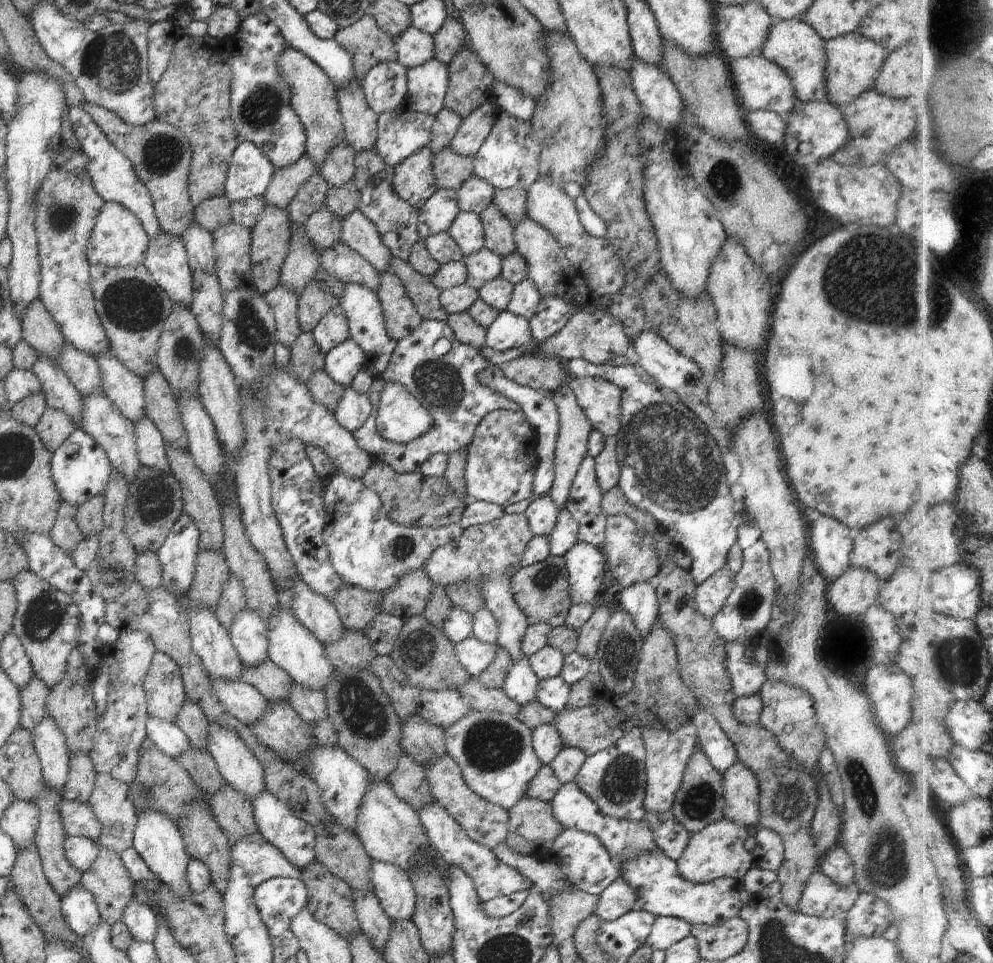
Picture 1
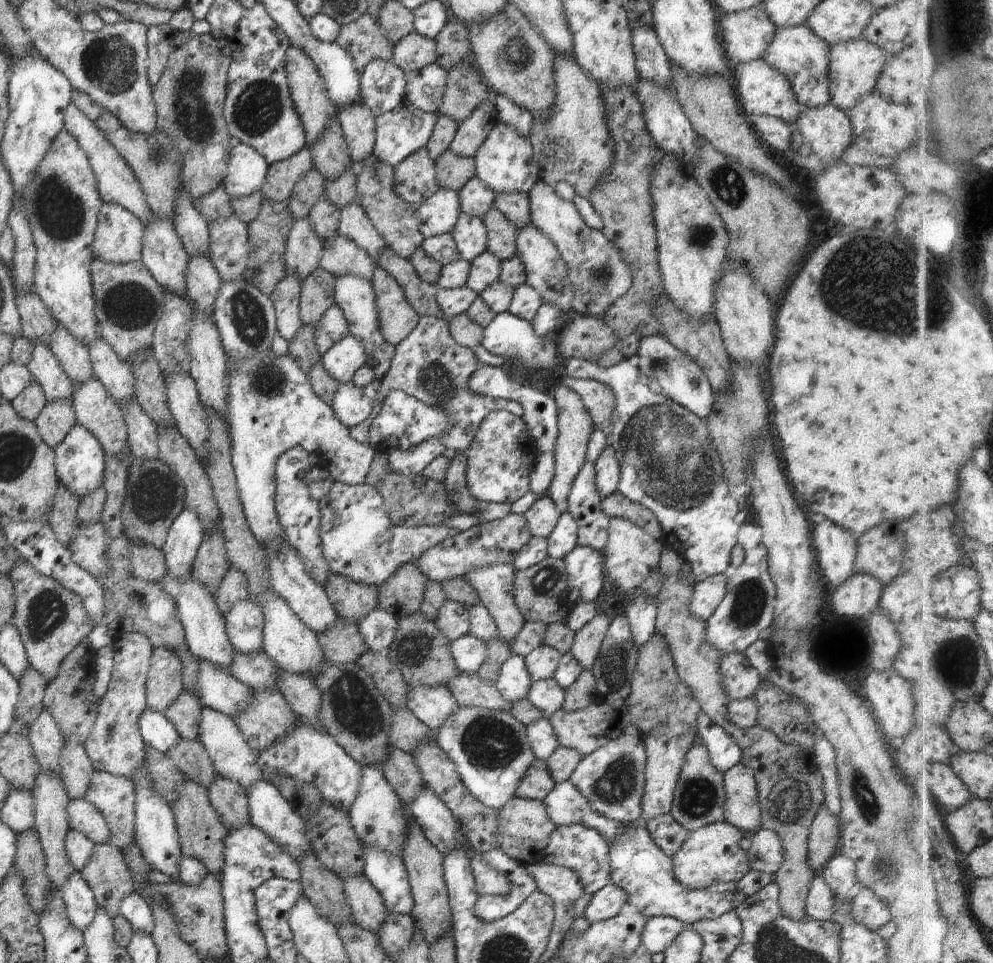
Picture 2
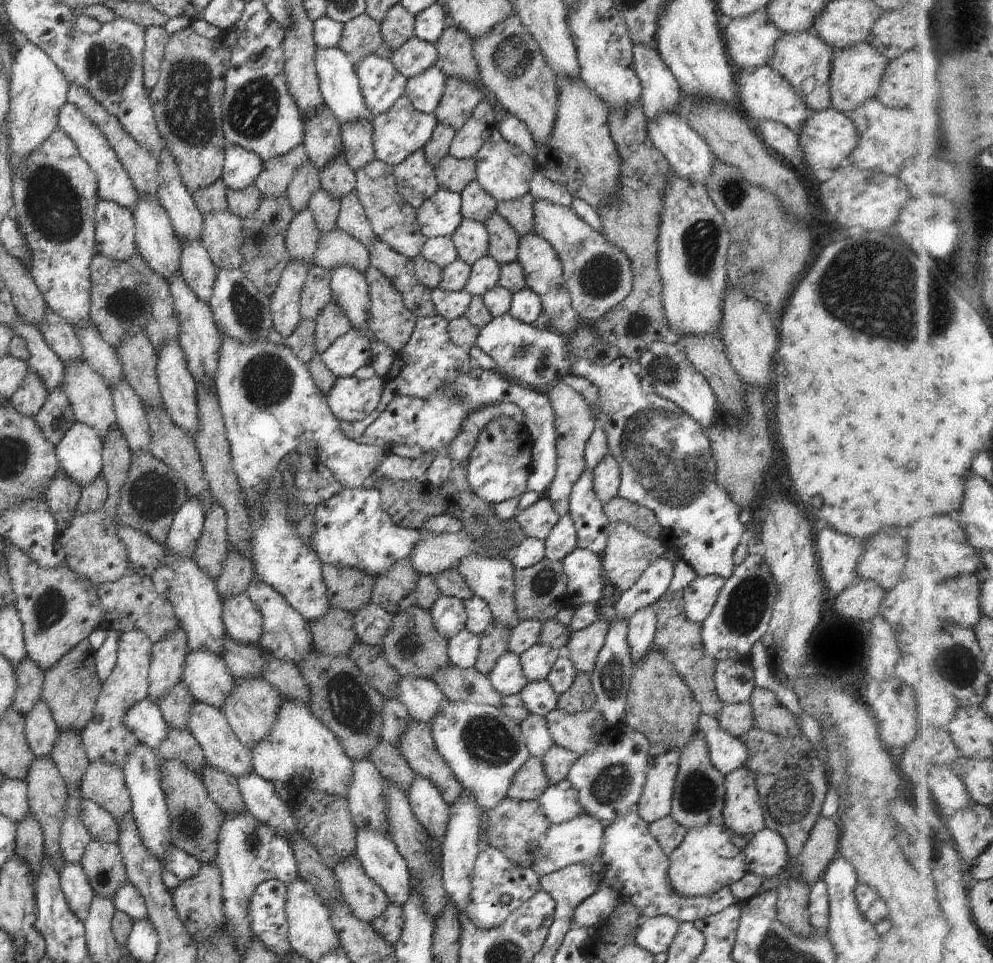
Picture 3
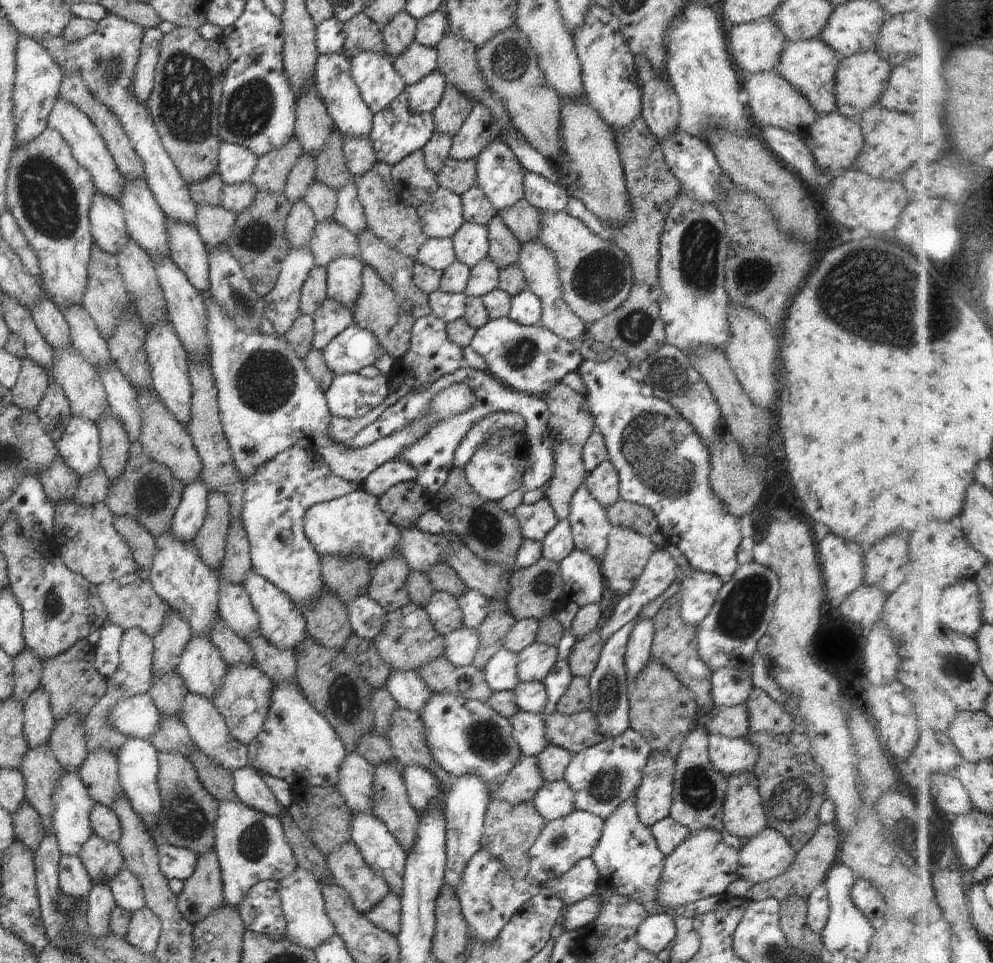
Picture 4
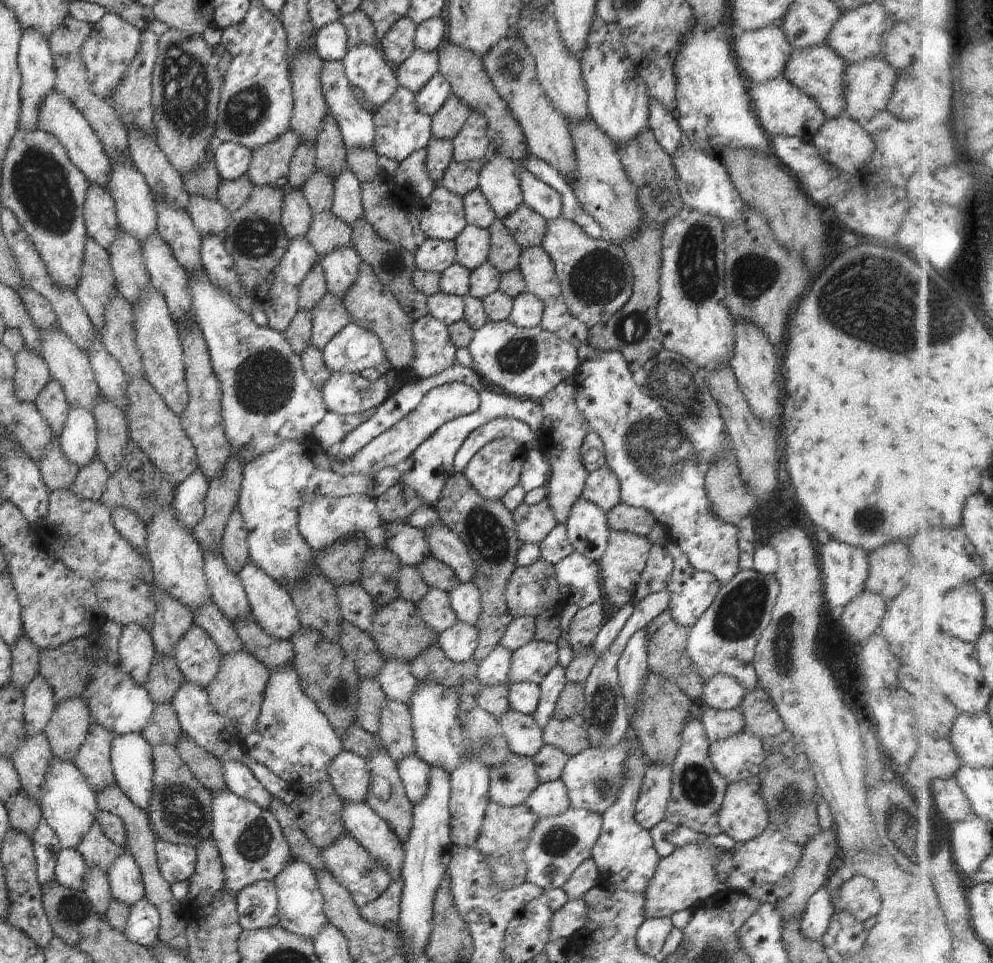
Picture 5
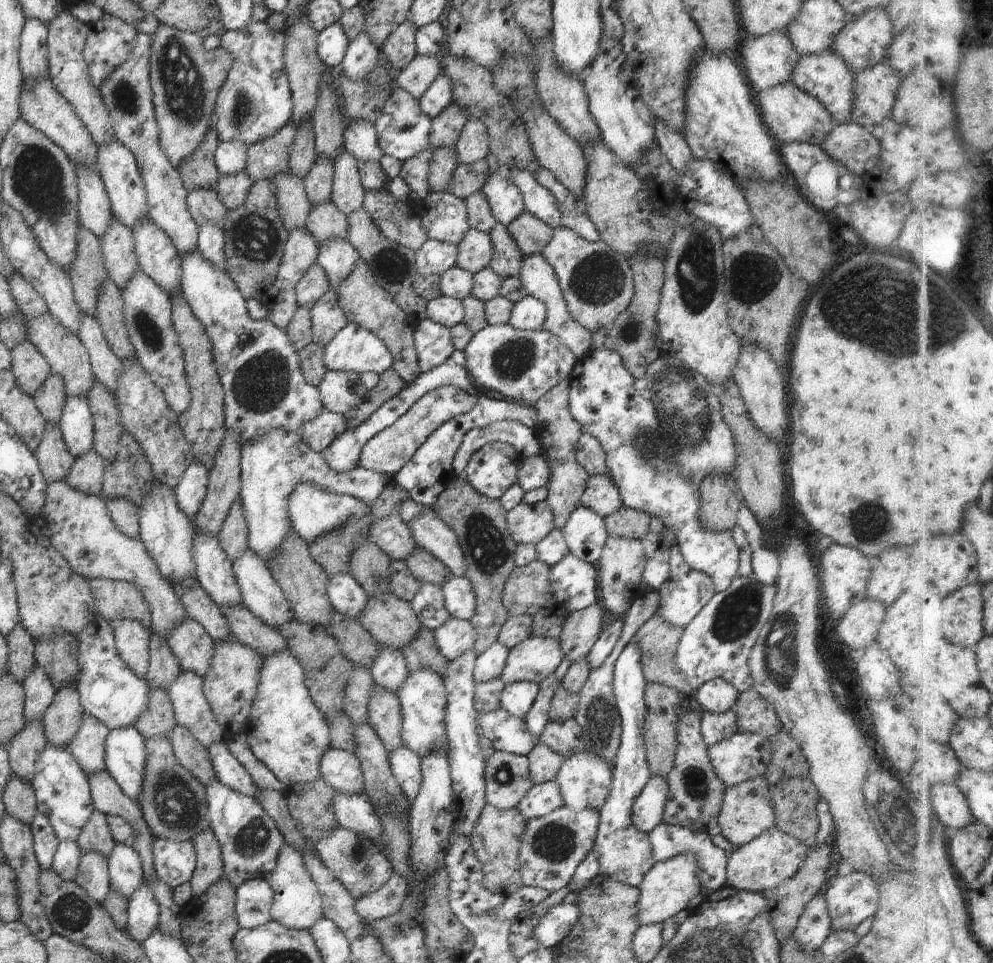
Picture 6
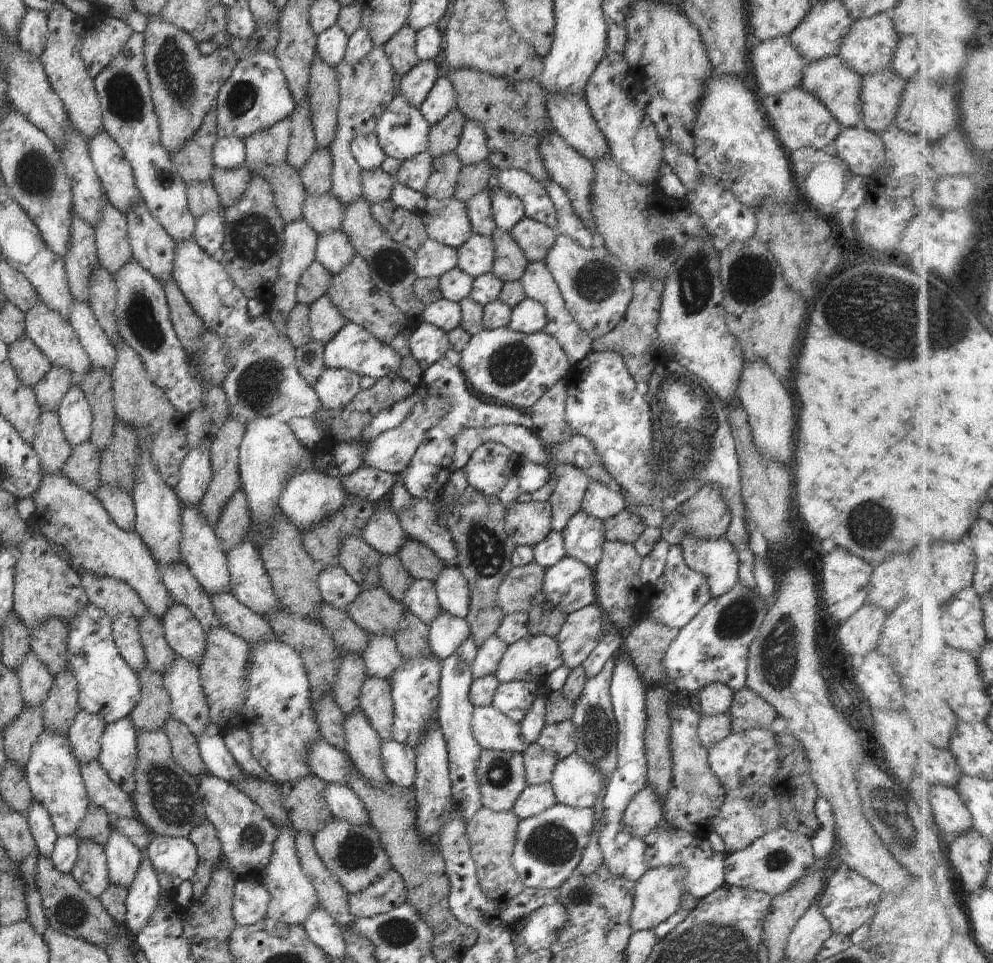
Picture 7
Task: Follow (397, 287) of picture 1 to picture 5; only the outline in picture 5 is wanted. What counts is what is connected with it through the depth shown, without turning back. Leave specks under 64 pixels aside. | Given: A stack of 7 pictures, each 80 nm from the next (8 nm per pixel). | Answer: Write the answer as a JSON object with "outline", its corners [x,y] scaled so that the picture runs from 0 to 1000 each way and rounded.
{"outline":[[[371,273],[362,274],[360,291],[344,312],[353,328],[353,334],[367,339],[369,343],[376,345],[383,352],[388,370],[396,384],[405,385],[411,377],[414,377],[418,359],[413,341],[416,341],[417,332],[407,324],[397,305],[381,291]]]}

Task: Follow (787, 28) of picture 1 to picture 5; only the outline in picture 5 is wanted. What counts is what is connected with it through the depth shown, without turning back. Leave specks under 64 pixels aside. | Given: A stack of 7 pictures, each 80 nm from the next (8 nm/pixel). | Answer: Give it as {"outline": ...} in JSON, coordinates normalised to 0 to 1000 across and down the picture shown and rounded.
{"outline":[[[820,47],[800,51],[791,64],[787,79],[805,91],[812,100],[818,101],[824,112],[831,118],[831,123],[849,120],[851,102],[849,101],[849,79],[852,64],[834,47]]]}

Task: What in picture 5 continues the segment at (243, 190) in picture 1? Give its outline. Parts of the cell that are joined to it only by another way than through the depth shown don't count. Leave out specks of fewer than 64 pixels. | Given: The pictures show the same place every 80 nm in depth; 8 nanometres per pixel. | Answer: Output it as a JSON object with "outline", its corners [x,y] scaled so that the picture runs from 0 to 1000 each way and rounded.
{"outline":[[[221,148],[215,163],[223,185],[237,188],[249,181],[255,157],[238,148]]]}

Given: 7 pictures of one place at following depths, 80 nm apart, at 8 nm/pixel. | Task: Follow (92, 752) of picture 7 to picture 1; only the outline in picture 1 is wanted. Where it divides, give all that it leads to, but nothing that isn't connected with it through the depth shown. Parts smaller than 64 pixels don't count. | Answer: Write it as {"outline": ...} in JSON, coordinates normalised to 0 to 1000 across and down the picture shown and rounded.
{"outline":[[[98,803],[94,821],[88,835],[91,836],[102,856],[102,867],[97,872],[101,881],[114,883],[121,887],[127,881],[134,880],[134,866],[139,854],[139,845],[134,838],[130,827],[130,816],[127,813],[117,810],[110,804]]]}

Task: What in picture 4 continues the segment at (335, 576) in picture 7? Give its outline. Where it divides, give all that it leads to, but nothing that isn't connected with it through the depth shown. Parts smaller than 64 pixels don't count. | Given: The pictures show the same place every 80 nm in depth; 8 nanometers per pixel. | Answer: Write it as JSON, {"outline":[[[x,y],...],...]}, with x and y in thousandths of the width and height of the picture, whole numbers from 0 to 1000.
{"outline":[[[370,618],[354,622],[348,629],[355,656],[363,663],[378,665],[390,646],[390,636]]]}

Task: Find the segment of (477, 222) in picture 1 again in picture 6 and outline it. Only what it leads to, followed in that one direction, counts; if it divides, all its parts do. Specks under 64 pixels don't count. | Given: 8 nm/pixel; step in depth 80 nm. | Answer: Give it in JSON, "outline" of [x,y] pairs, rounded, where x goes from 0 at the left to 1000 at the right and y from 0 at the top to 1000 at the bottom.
{"outline":[[[473,237],[460,253],[460,275],[475,285],[483,282],[492,276],[496,260],[492,242]]]}

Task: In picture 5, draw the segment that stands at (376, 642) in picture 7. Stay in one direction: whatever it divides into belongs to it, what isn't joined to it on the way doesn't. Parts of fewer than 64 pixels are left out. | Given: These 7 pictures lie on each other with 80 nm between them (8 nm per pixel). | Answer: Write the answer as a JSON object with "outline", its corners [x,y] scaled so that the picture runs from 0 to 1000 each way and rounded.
{"outline":[[[391,684],[384,697],[378,702],[391,726],[411,733],[412,727],[422,710],[415,700],[412,687]]]}

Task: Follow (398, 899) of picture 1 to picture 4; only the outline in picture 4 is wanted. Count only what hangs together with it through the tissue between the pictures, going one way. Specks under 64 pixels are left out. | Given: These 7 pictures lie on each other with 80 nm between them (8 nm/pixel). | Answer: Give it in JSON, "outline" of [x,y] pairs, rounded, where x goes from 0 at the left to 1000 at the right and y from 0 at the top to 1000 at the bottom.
{"outline":[[[354,844],[353,874],[361,880],[369,897],[379,907],[379,910],[388,914],[394,925],[404,933],[410,887],[391,860],[389,860],[389,857],[376,845]]]}

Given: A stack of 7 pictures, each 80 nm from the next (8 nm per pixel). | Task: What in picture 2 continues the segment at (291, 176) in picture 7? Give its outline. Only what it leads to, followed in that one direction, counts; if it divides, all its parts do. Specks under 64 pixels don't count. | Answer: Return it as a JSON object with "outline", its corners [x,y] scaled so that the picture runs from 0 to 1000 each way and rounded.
{"outline":[[[311,226],[295,229],[288,250],[287,282],[305,292],[321,276],[325,251],[312,235]]]}

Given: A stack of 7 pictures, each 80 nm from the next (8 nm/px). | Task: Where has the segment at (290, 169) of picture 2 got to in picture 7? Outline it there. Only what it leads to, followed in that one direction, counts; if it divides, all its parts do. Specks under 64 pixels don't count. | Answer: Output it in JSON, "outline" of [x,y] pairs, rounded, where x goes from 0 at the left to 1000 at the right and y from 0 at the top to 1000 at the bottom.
{"outline":[[[287,123],[276,131],[260,136],[245,145],[247,150],[247,167],[245,172],[251,177],[252,181],[258,181],[259,173],[263,171],[289,168],[293,129],[293,124]]]}

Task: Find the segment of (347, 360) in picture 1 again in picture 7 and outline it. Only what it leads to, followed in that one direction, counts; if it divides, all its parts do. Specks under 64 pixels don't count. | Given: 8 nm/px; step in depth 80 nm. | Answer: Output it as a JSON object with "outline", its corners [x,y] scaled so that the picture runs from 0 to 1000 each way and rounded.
{"outline":[[[349,334],[338,349],[326,358],[325,375],[330,383],[348,383],[365,390],[385,393],[400,389],[404,379],[404,370],[390,357],[377,351],[368,341],[359,335]]]}

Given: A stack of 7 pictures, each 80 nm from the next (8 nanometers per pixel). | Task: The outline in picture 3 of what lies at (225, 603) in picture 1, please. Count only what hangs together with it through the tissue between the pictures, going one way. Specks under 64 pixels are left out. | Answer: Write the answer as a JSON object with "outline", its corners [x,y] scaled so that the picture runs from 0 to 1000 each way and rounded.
{"outline":[[[239,570],[232,571],[224,596],[217,602],[217,612],[223,625],[236,618],[248,616],[256,599],[258,596],[254,582],[244,576]]]}

